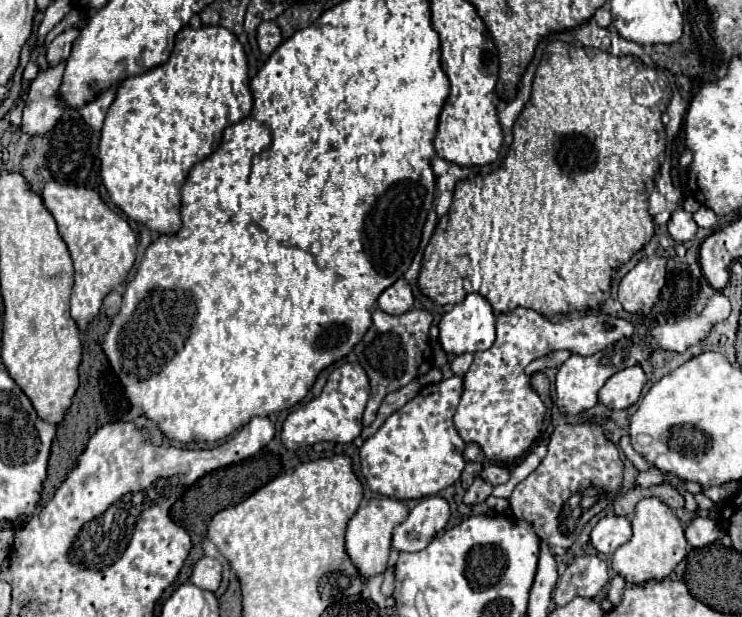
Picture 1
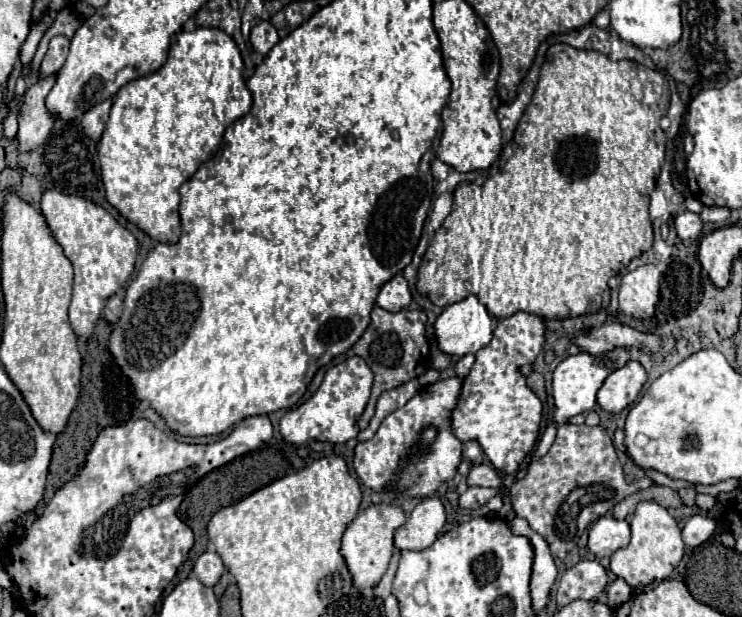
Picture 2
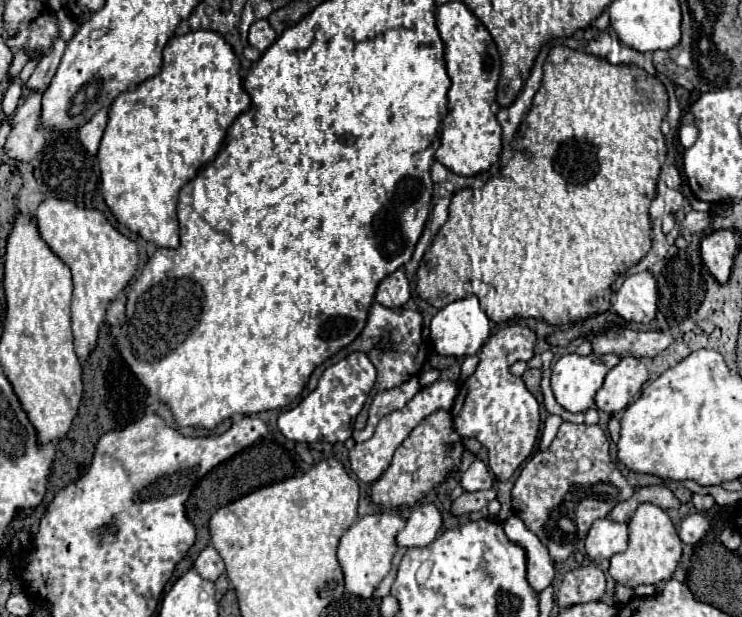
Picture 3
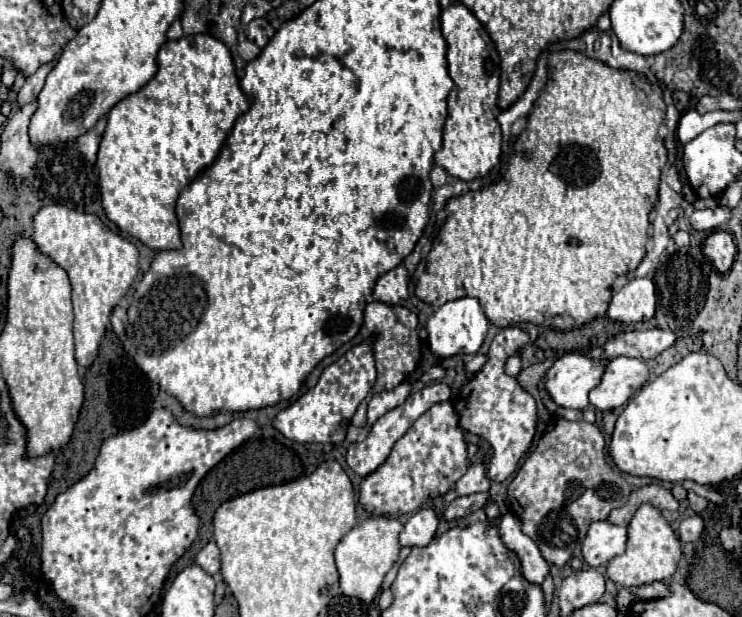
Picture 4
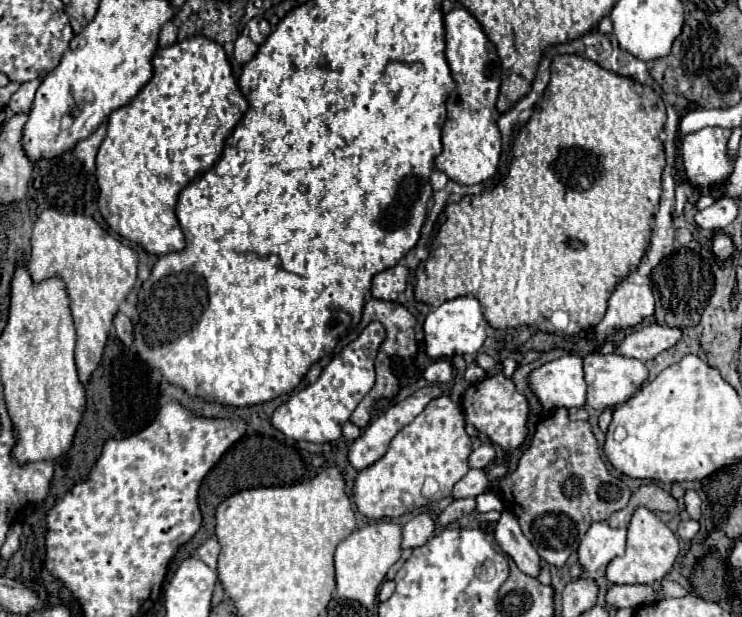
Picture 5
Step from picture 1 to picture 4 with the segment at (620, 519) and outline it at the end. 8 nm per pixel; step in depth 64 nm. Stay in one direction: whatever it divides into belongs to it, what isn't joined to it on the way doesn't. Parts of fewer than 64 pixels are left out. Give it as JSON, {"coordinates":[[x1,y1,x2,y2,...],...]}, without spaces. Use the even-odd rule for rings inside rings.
{"coordinates":[[608,520,592,522,582,542,582,558,590,568,608,564,614,556,624,554,624,550,626,550,626,528,616,526]]}

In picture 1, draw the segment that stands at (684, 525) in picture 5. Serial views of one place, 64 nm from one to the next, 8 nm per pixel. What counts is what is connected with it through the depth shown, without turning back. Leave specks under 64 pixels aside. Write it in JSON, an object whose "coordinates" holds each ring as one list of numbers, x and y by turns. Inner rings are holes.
{"coordinates":[[696,516,688,528,684,530,684,536,686,536,686,542,692,546,692,548,700,548,700,546,706,546,706,544,712,544,714,540,718,540,722,536,722,526,718,520,712,520,712,518,700,518]]}

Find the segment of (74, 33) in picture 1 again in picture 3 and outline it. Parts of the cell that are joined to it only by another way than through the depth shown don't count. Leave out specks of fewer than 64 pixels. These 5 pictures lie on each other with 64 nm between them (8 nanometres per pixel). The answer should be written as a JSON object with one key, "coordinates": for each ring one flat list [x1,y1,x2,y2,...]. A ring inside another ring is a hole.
{"coordinates":[[58,38,58,40,52,44,52,48,48,50,48,54,38,62,38,66,36,66,36,70,32,72,32,76,28,78,26,88,28,88,30,92,44,92,44,90,48,88,48,84,50,84,56,68,58,68,58,64,60,64,60,58,62,58,64,50,66,50,66,42,64,42,62,38]]}

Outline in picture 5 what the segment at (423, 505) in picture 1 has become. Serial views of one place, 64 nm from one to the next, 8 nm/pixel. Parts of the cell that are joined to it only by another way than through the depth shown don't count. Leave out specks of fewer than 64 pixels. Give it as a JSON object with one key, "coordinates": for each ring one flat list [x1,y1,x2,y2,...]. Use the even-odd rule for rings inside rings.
{"coordinates":[[422,512,402,528,402,548,424,546,432,534,434,534,434,520,430,518,430,514]]}

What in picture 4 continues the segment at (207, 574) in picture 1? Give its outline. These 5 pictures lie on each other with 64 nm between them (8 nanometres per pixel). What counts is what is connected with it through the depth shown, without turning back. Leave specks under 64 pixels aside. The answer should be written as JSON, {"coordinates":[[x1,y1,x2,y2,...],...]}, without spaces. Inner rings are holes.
{"coordinates":[[210,540,198,554,196,554,196,564,200,564,206,572,220,572,220,550,214,540]]}

